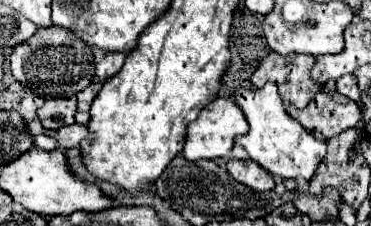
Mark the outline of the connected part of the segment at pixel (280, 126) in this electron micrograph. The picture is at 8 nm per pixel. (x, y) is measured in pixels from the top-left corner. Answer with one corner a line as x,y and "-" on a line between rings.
267,83
263,89
237,91
233,101
243,109
251,131
237,137
237,143
249,153
253,161
257,161
267,173
281,179
303,179
311,181
327,155
327,143
323,139
313,139
305,127
301,127
283,107
281,97
277,93
275,83

